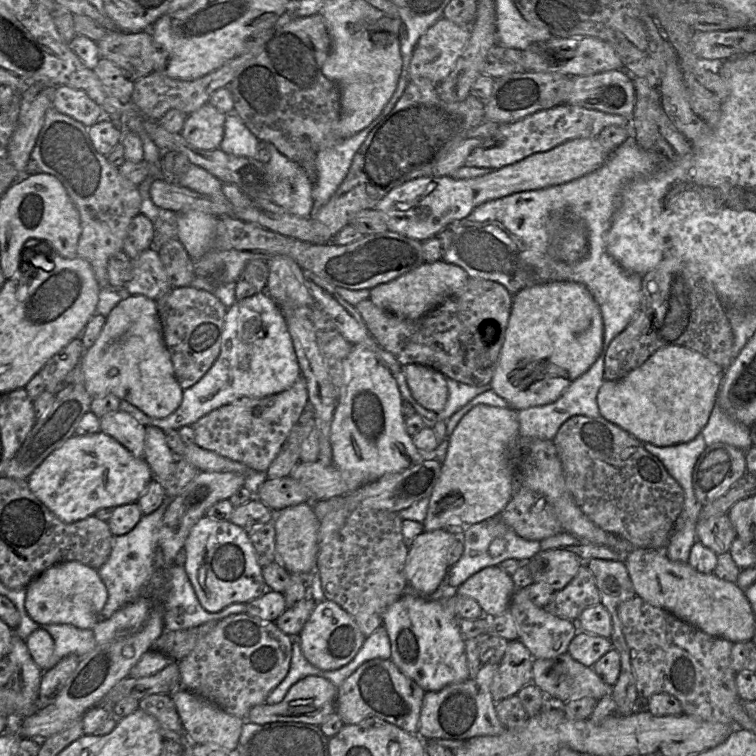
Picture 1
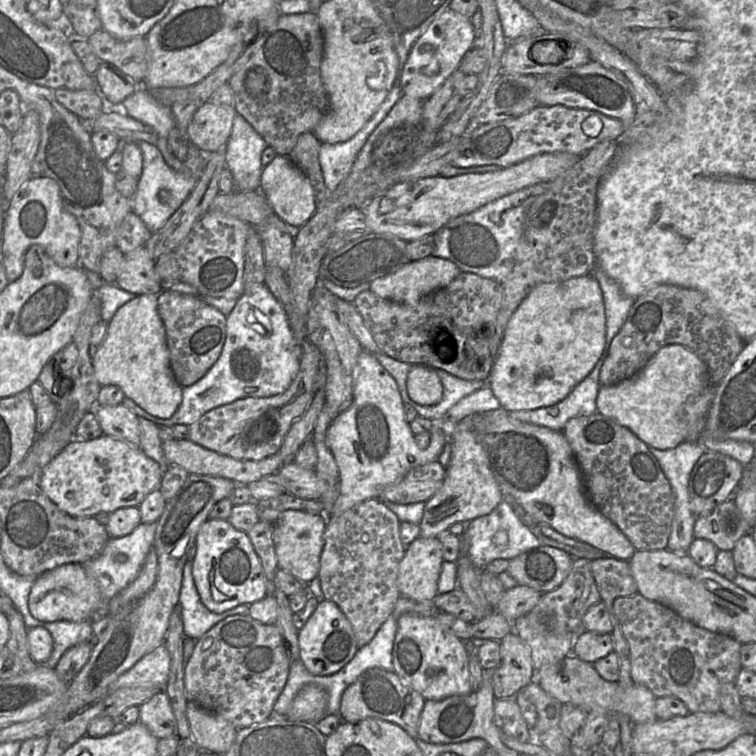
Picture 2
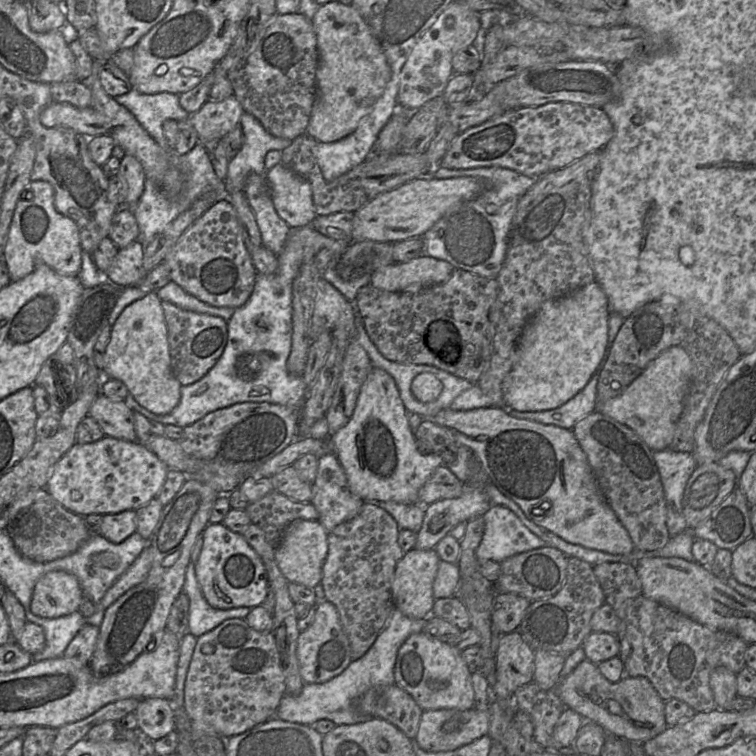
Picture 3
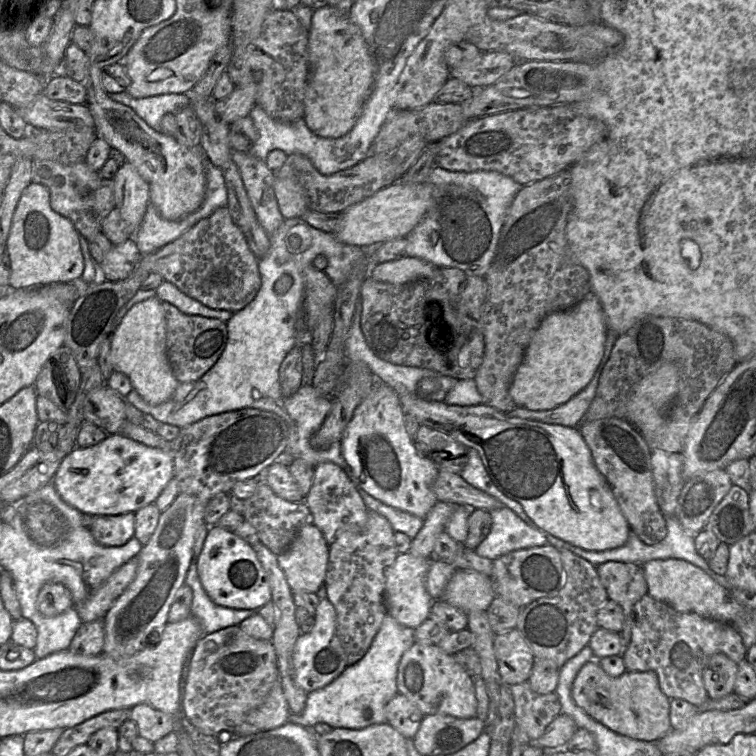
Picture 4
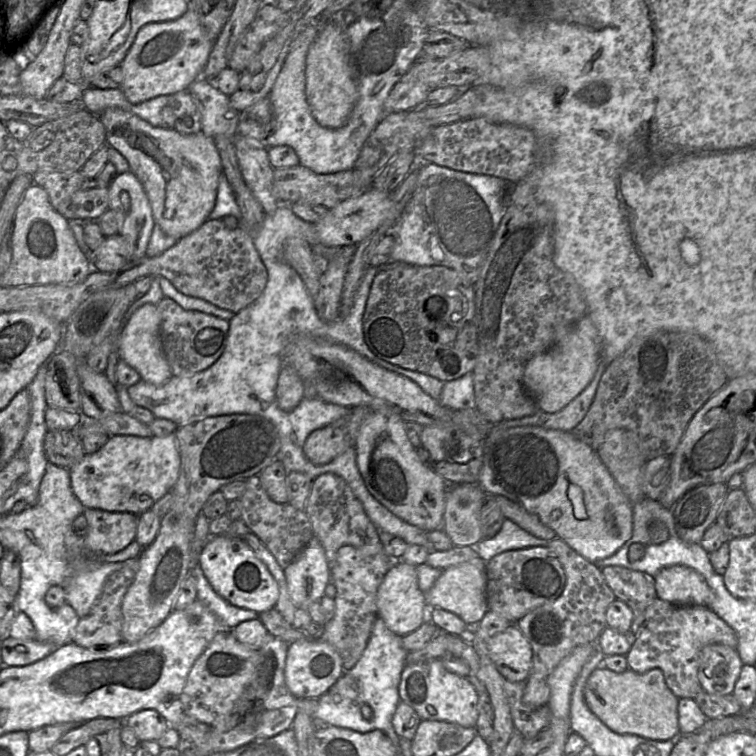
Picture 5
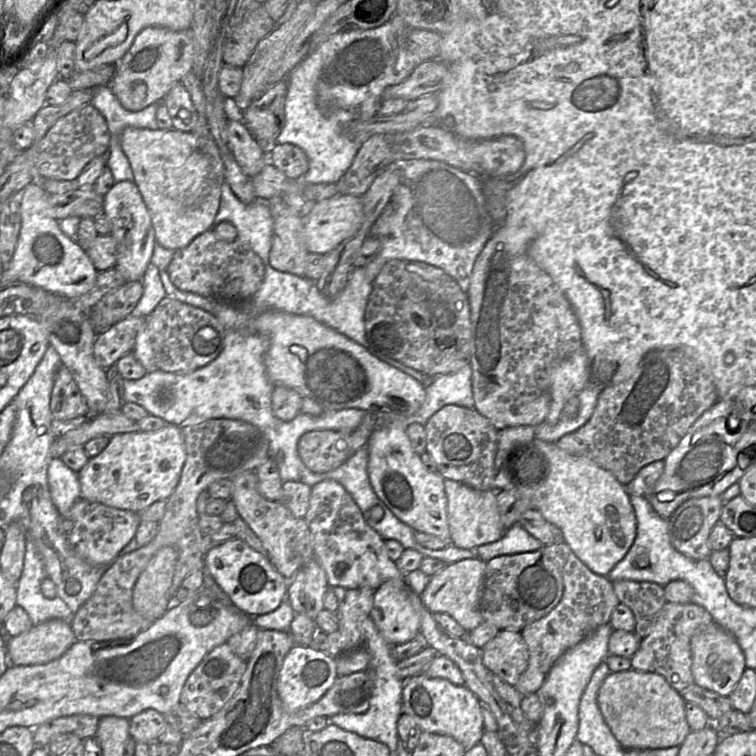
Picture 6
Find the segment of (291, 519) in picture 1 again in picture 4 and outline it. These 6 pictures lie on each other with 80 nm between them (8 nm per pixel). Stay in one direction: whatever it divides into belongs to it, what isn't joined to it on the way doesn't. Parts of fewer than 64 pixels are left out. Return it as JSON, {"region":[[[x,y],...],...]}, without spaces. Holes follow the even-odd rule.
{"region":[[[312,523],[303,525],[277,562],[291,591],[316,593],[324,584],[329,546]]]}

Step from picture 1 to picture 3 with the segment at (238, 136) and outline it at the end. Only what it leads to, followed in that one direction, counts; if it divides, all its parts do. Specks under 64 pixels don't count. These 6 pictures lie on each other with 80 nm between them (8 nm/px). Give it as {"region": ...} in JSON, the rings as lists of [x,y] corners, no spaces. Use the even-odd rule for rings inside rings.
{"region":[[[244,112],[239,125],[242,128],[244,142],[240,151],[229,160],[225,180],[227,194],[243,191],[250,173],[265,174],[265,156],[270,150],[283,151],[292,140],[270,134],[257,118]]]}

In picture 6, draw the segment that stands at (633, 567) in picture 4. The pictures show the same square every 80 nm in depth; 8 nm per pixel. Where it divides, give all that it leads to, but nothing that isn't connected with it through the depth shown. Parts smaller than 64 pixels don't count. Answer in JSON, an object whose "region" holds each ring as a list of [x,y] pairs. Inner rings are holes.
{"region":[[[632,580],[612,583],[619,601],[633,612],[636,622],[633,632],[642,639],[651,632],[659,612],[667,602],[664,588],[657,583]]]}

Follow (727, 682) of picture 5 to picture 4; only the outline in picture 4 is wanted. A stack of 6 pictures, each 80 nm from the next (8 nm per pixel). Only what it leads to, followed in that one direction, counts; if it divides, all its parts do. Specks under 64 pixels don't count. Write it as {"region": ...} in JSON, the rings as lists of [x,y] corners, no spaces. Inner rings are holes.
{"region":[[[723,653],[712,655],[702,672],[704,687],[712,699],[720,699],[734,692],[738,664]]]}

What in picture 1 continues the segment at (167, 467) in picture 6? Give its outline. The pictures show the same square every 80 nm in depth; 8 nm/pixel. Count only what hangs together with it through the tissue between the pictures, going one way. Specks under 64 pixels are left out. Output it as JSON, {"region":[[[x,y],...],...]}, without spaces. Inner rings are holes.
{"region":[[[100,431],[69,438],[34,470],[27,481],[32,493],[58,519],[73,523],[102,508],[137,502],[153,478],[144,458],[135,457],[113,437]]]}

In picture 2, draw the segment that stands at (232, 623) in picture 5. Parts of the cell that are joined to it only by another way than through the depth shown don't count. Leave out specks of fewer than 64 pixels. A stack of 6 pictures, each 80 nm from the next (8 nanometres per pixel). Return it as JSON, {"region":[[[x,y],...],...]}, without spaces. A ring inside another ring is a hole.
{"region":[[[187,558],[183,567],[178,605],[181,610],[185,636],[198,640],[219,621],[233,615],[249,614],[250,604],[241,604],[222,613],[208,610],[201,602],[194,584],[192,565],[192,561]]]}

